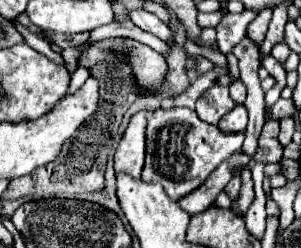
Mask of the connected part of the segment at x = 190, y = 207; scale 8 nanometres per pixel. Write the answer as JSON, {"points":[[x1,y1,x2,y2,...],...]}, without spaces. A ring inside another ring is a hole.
{"points":[[236,152,234,156,230,156,226,162,222,162,212,174,210,178,198,186,194,192,186,194,178,204,182,210,186,210,190,216,210,208,216,200,216,196,224,190,224,186,228,184,228,180,232,178,232,168,234,166,246,166,246,156,242,156,242,152]]}

